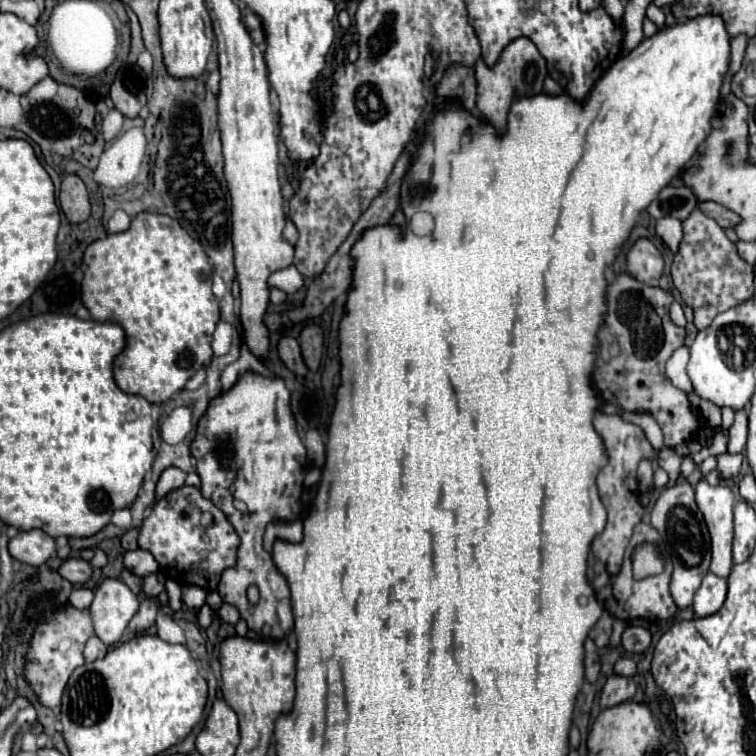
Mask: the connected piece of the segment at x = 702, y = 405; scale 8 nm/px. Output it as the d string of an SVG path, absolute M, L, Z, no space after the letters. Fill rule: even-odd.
M693 392L689 394L689 400L691 400L693 408L701 412L703 420L705 420L711 428L719 428L719 426L721 426L721 408L719 408L719 406L711 404L709 400L699 398L699 396L697 396L697 394L693 394Z

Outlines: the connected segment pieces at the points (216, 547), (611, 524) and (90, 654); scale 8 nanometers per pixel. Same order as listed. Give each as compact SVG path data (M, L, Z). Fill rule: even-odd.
M181 486L155 502L151 514L143 520L139 530L139 548L151 552L159 562L161 572L165 576L173 576L175 582L181 582L183 586L195 584L207 592L213 592L217 590L221 572L231 568L237 560L239 536L227 516L205 500L197 488ZM203 512L213 512L213 526L201 526Z
M597 412L593 422L595 422L595 430L605 442L609 464L603 466L597 476L599 494L607 508L607 526L603 534L595 538L591 550L595 558L607 566L607 572L615 576L621 568L623 552L625 552L625 546L629 544L633 528L635 524L641 522L641 516L643 516L643 506L639 502L639 490L637 490L637 466L641 460L653 460L653 456L657 456L657 450L649 444L649 440L645 438L645 432L637 424L625 422L619 414L609 416L609 414Z
M89 638L87 644L85 644L85 650L83 650L83 656L85 656L85 662L91 662L91 660L99 660L107 654L107 646L97 638Z

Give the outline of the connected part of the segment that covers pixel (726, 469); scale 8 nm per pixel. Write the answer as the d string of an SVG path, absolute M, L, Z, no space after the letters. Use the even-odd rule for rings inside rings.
M721 454L717 455L717 468L721 472L723 478L731 478L739 472L741 464L743 464L743 456L741 454Z

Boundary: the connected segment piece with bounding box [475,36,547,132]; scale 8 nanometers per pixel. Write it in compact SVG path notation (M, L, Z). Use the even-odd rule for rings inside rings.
M525 36L515 38L511 44L507 44L507 48L503 50L499 62L495 66L487 66L483 62L483 58L477 60L475 64L475 74L477 74L477 108L481 112L483 118L487 118L499 132L503 132L505 124L507 124L507 112L509 106L513 104L513 100L517 96L533 96L537 92L543 90L543 80L547 76L547 62L543 60L541 52L535 48L535 44L531 40L527 40Z

